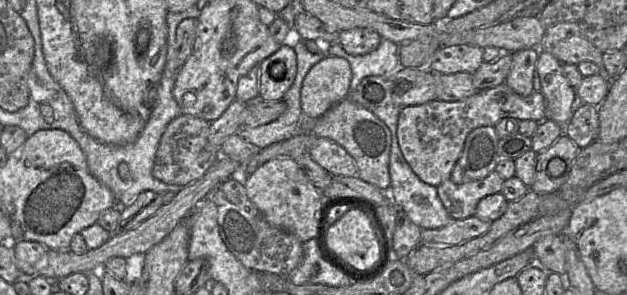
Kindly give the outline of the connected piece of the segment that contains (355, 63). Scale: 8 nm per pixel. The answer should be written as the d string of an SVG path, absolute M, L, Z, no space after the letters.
M382 38L374 51L364 55L351 55L335 42L329 44L328 56L342 57L349 62L352 72L350 83L350 93L352 93L366 77L396 72L401 67L399 47L398 44Z

